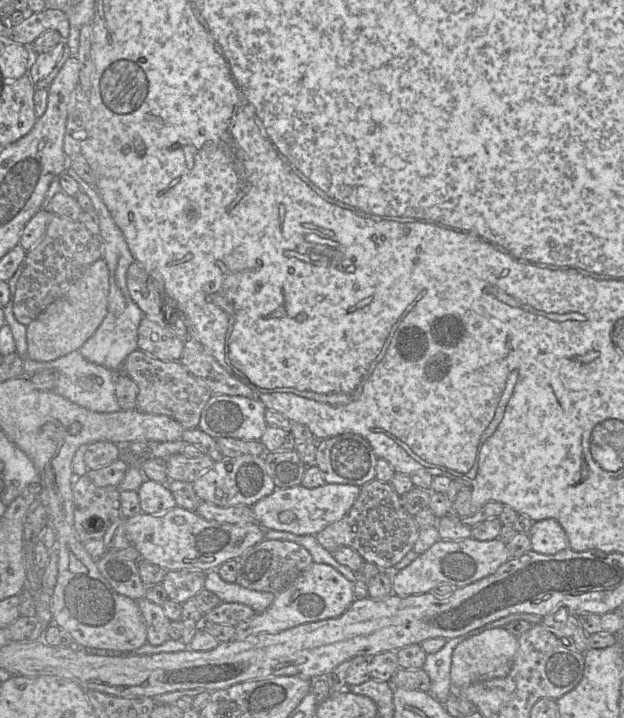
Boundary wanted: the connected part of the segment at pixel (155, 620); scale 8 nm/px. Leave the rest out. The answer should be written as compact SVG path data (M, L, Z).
M145 597L137 603L146 623L147 643L159 646L168 641L171 621L165 615L163 607Z

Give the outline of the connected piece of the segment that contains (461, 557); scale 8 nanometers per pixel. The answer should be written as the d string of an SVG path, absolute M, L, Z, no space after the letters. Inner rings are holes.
M472 537L464 540L440 539L418 555L410 565L398 571L393 579L393 593L406 597L430 592L442 584L464 587L495 573L509 559L506 544L498 538L489 541L479 541Z

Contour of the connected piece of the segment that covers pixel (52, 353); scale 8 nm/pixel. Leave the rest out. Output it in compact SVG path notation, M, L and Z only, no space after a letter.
M99 259L68 288L62 297L50 304L28 326L26 357L35 361L52 361L77 351L95 333L107 313L109 271L105 260Z

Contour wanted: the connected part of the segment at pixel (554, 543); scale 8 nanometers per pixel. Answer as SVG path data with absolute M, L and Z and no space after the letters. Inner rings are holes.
M543 519L533 523L529 531L532 550L542 554L557 554L570 548L563 527L555 519Z

